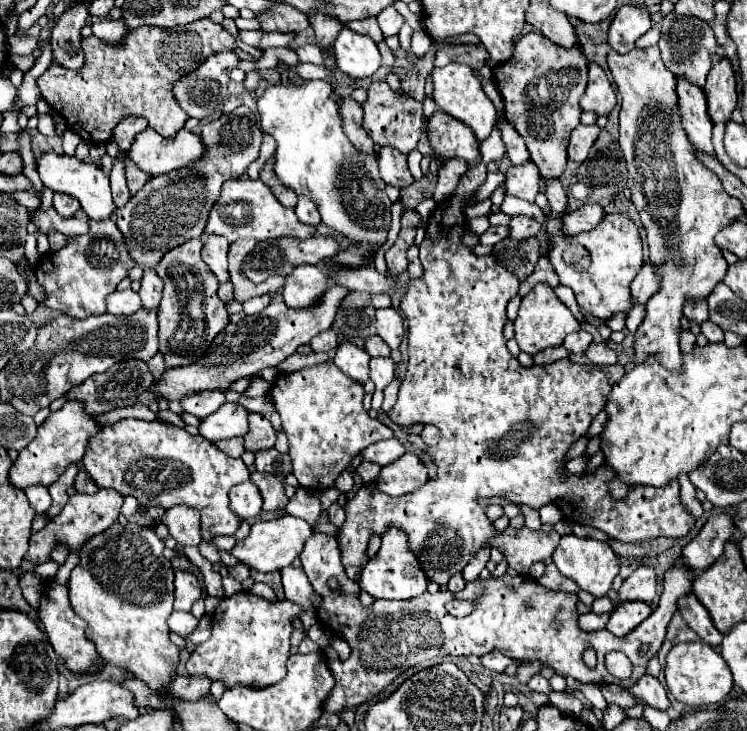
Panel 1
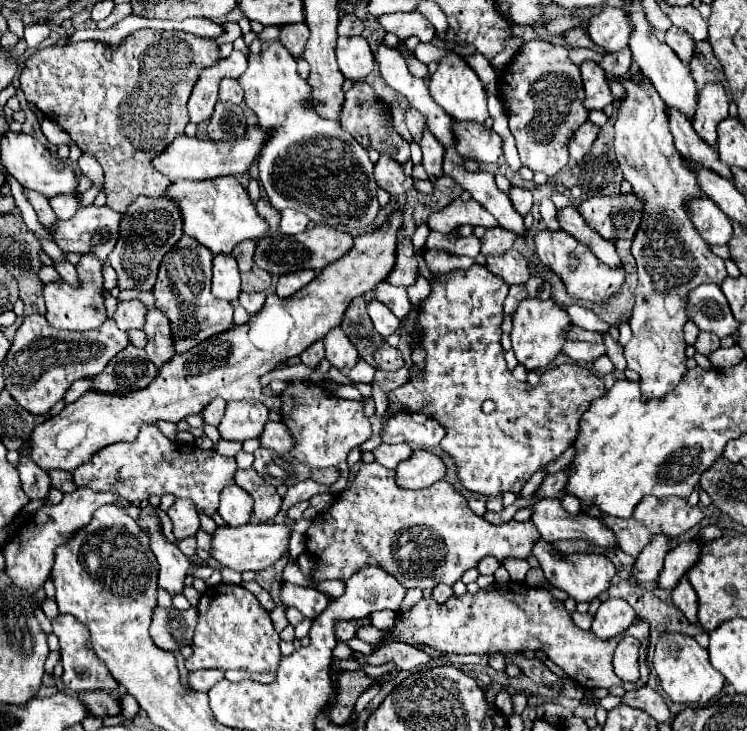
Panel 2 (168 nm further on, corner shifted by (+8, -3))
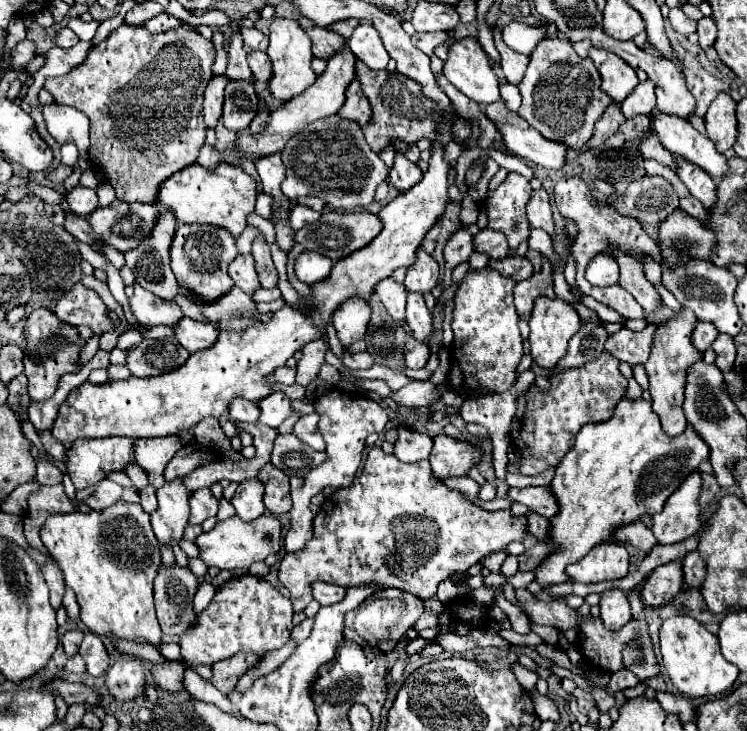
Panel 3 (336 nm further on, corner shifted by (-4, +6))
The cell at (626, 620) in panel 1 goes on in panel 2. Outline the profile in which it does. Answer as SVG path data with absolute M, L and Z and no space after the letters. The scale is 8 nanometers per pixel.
M608 598L606 602L600 604L600 608L594 616L592 632L598 638L608 640L608 638L622 634L634 620L636 620L636 612L626 600Z

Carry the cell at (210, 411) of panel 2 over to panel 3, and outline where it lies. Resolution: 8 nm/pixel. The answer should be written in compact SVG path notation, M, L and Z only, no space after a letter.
M236 397L230 405L230 417L244 423L258 423L260 419L260 407L252 401L244 401L242 397Z

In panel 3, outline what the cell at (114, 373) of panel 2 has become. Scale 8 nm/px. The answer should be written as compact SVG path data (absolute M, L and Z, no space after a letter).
M174 337L144 339L140 345L128 349L128 369L136 377L154 377L182 367L188 357L190 353Z

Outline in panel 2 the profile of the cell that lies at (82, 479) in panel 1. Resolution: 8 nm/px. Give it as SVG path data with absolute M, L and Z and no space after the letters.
M52 470L52 474L48 474L52 480L52 486L58 488L60 492L74 492L78 486L74 484L72 472L64 472L64 470Z

